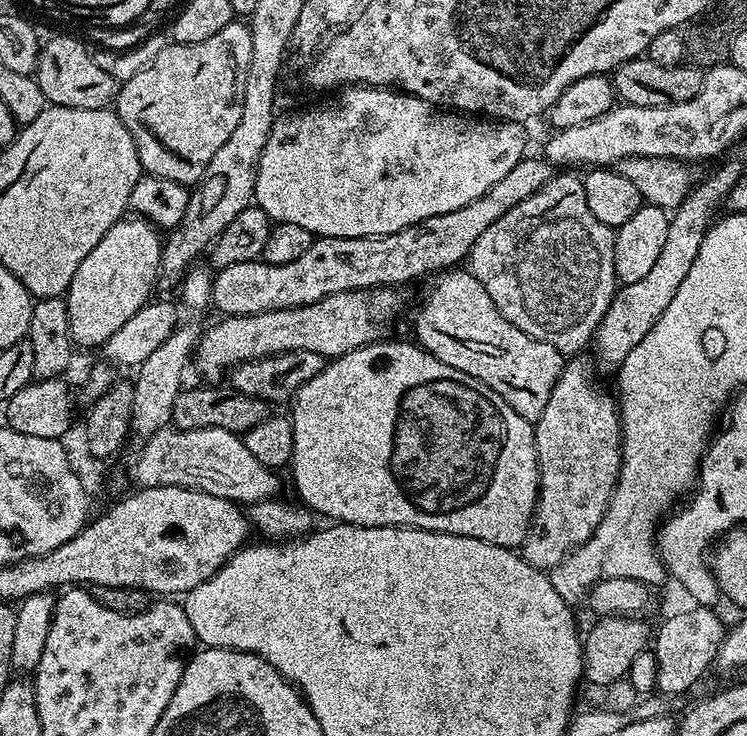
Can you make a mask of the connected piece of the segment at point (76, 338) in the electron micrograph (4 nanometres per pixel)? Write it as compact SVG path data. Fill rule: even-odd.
M125 218L119 220L106 234L102 234L102 242L86 254L82 266L78 266L78 274L74 274L74 282L70 282L66 299L68 301L68 325L73 345L84 348L99 349L116 333L125 322L134 318L138 310L149 303L152 287L155 289L160 274L160 250L162 236L156 225L143 218Z

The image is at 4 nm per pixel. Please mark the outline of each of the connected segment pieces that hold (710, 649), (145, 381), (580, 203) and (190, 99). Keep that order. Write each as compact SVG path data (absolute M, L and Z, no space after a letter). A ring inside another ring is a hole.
M697 606L686 614L659 621L660 629L654 632L656 653L656 687L665 697L676 698L679 692L692 688L711 669L724 641L726 624L712 613L708 606Z
M181 323L176 331L135 369L132 385L134 386L134 410L132 411L132 432L140 438L153 436L159 428L172 424L174 398L178 398L184 380L184 367L189 367L190 359L200 342L202 328L196 324Z
M556 174L553 175L550 182L546 182L546 186L542 186L540 190L534 194L530 194L522 202L518 202L518 206L514 206L514 210L510 210L505 216L498 218L498 222L486 226L486 230L479 236L478 242L474 242L474 246L472 247L470 253L470 271L473 276L478 278L478 282L482 282L486 294L490 294L490 298L494 302L494 306L498 306L501 314L514 326L518 326L518 330L530 334L530 338L538 338L542 342L554 346L559 352L564 353L565 357L571 358L583 353L585 351L584 347L587 344L589 347L593 343L596 327L602 322L602 318L612 301L612 296L617 290L618 281L616 271L614 270L615 241L616 234L614 229L606 226L606 222L598 222L598 218L594 218L594 213L590 211L590 205L586 203L586 190L584 189L583 179L579 175L560 176L560 174Z
M233 22L206 42L169 42L150 66L119 85L114 111L130 130L140 167L147 175L189 186L200 181L210 158L222 150L242 118L251 57L249 25Z

